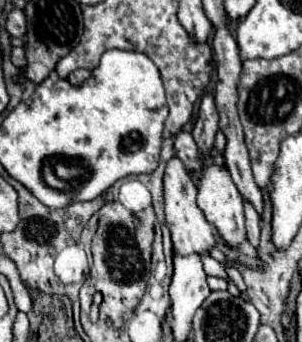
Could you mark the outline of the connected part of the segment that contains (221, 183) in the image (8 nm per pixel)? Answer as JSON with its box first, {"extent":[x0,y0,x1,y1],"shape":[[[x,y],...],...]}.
{"extent":[198,165,246,245],"shape":[[[208,165],[202,173],[200,187],[198,187],[198,207],[202,209],[204,217],[208,223],[212,223],[218,231],[218,235],[228,241],[230,245],[240,245],[246,241],[246,231],[244,231],[244,211],[242,211],[242,195],[238,193],[230,173],[222,165]]]}

